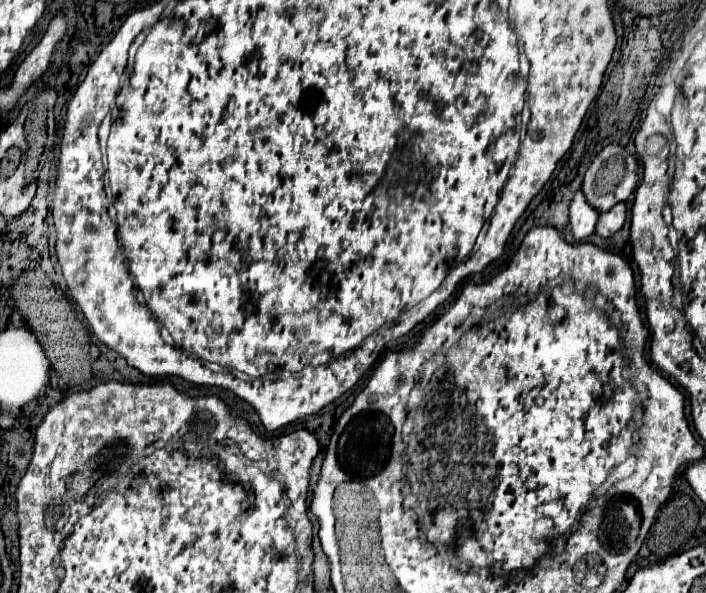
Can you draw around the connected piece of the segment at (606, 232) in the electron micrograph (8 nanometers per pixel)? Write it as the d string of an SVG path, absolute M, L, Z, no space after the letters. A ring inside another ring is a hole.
M618 203L610 211L600 213L594 233L600 237L612 237L618 229L622 229L624 221L626 221L626 203Z

